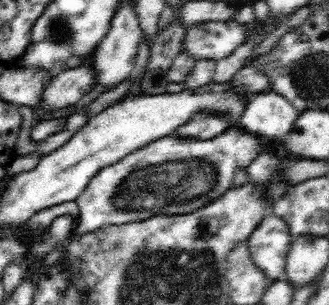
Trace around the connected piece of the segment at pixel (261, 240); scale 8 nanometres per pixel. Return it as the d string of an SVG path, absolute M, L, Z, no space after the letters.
M268 213L246 242L252 263L271 284L287 278L286 259L292 241L287 224Z

